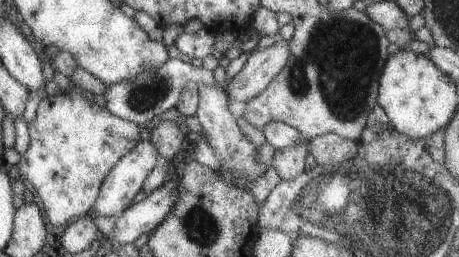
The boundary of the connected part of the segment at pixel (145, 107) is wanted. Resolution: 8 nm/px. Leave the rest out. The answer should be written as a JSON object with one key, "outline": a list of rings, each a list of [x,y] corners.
{"outline":[[[243,52],[238,58],[232,60],[226,68],[226,80],[218,83],[214,78],[214,73],[210,69],[204,67],[195,67],[190,63],[185,63],[180,59],[168,59],[162,62],[162,66],[158,70],[144,70],[142,74],[134,76],[132,80],[124,80],[124,82],[116,82],[112,86],[107,87],[103,96],[106,100],[106,108],[116,114],[116,116],[132,121],[136,124],[143,124],[152,121],[156,116],[167,112],[176,106],[182,88],[190,82],[199,84],[210,84],[210,86],[220,86],[225,89],[228,82],[242,69],[244,63],[250,57],[251,52]]]}

